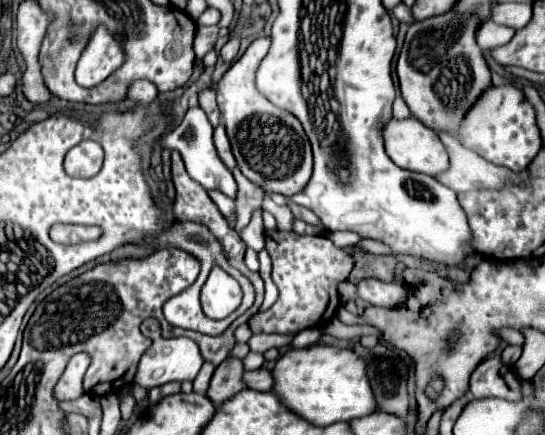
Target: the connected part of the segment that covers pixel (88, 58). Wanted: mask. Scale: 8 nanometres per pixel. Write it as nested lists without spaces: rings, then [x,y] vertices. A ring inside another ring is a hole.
[[[100,26],[92,34],[84,54],[78,60],[76,82],[84,88],[92,88],[110,76],[122,62],[124,52],[120,50],[120,42],[114,38],[114,34]]]

